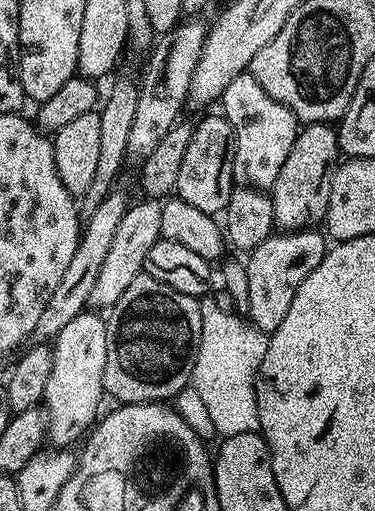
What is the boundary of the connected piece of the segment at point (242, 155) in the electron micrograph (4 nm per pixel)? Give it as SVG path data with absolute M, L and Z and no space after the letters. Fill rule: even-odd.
M250 71L237 74L237 78L225 86L222 104L221 114L235 131L233 174L236 185L271 190L300 132L300 120L289 106L277 102L277 98L269 98L269 94L261 90L261 82L257 82Z

